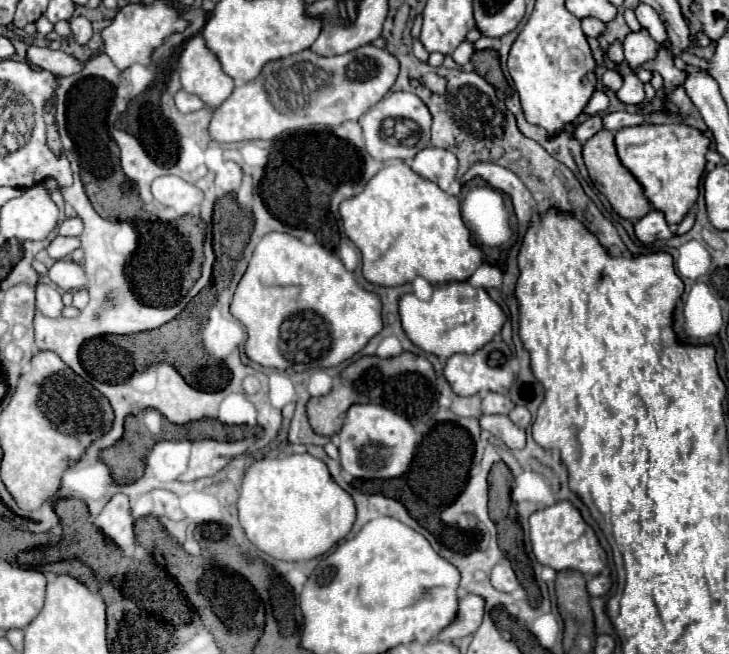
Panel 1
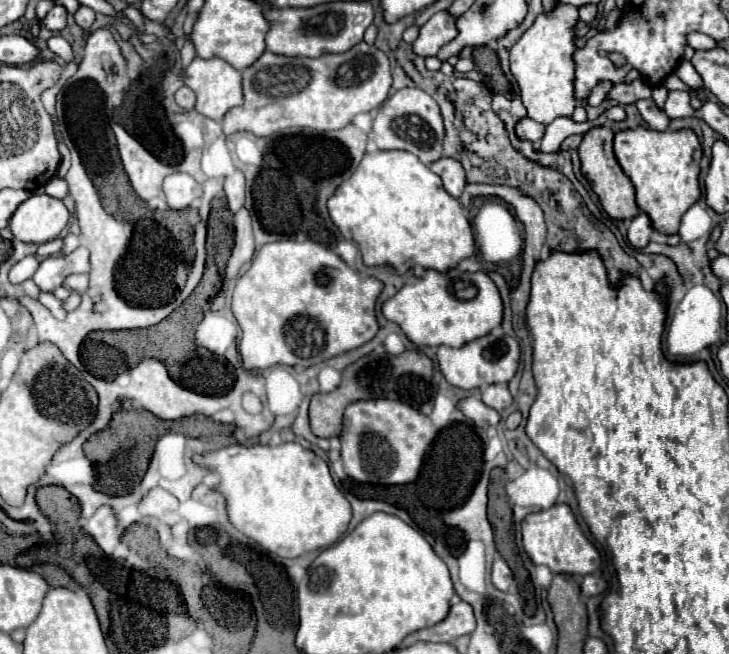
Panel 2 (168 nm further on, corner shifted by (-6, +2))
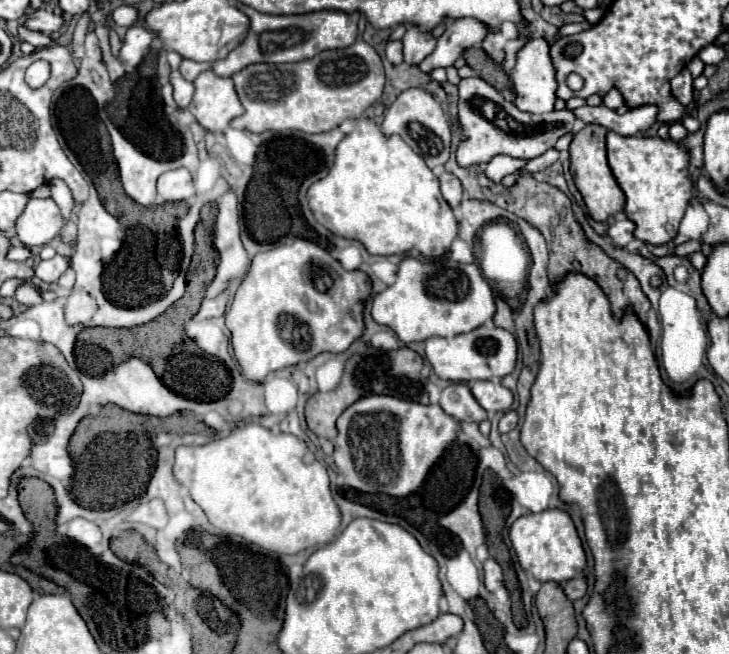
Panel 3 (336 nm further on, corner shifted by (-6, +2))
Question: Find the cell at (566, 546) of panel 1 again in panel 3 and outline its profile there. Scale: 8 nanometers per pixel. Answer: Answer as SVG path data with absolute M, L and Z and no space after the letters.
M548 508L542 514L520 516L508 532L512 548L516 550L518 562L524 572L528 572L538 582L558 582L564 584L570 578L576 578L586 568L586 554L576 534L572 518L558 508Z

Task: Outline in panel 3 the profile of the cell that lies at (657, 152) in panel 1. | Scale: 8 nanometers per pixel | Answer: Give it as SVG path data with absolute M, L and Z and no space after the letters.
M606 134L608 166L626 196L624 214L636 224L634 236L646 244L668 244L678 234L678 224L692 200L688 152L674 140L650 136Z

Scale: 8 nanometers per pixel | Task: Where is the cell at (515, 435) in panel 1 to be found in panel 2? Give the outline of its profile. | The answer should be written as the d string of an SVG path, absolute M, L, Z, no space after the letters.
M470 396L466 400L460 402L460 410L470 418L474 420L476 426L482 426L482 428L488 428L488 426L496 426L500 422L500 414L492 408L488 408L482 400Z

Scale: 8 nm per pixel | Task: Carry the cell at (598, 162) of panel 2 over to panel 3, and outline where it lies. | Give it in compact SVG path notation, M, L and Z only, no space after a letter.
M598 124L584 126L570 142L570 172L574 176L574 184L582 194L588 216L596 222L606 222L608 216L620 214L624 210L624 192L616 184L608 160L606 160L606 128Z

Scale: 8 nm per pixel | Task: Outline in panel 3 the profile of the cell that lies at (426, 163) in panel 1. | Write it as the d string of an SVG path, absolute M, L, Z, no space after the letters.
M442 172L440 174L440 184L442 184L442 196L444 196L444 200L452 208L456 208L460 204L460 200L462 200L462 184L450 172Z

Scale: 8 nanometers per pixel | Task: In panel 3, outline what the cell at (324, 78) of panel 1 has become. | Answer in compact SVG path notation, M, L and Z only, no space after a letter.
M358 40L348 48L324 50L322 54L296 64L252 64L234 74L232 80L244 106L244 114L232 120L232 128L248 130L254 134L268 130L302 130L308 134L318 134L336 128L348 118L358 118L368 106L378 102L384 90L384 68L376 50L364 40Z

